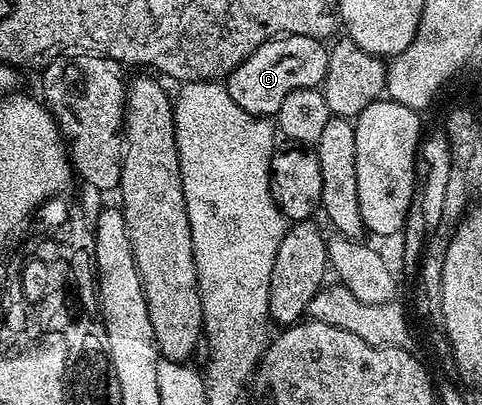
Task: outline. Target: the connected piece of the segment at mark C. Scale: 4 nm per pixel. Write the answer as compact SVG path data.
M286 34L270 39L262 44L233 74L229 74L226 85L230 96L234 96L234 104L238 104L246 112L257 116L275 116L278 108L282 108L282 100L295 90L310 90L319 87L326 76L329 47L321 39L310 36L294 36Z

